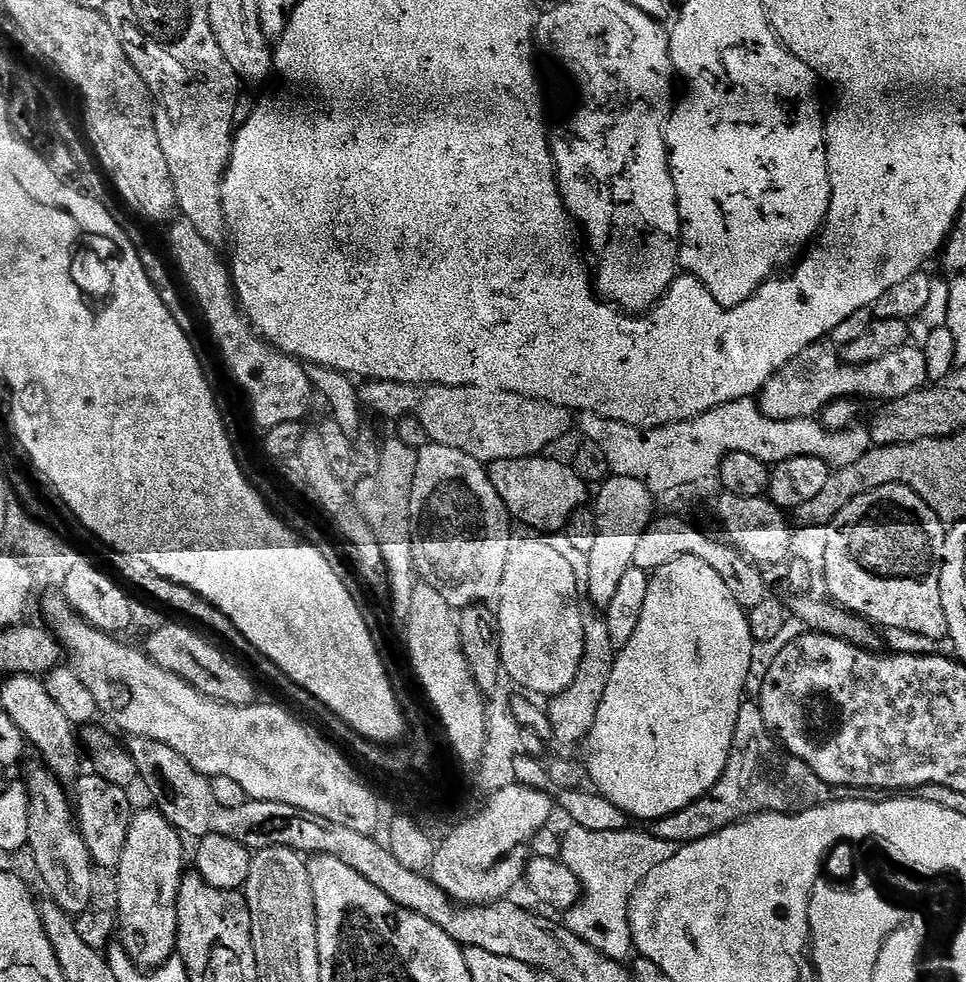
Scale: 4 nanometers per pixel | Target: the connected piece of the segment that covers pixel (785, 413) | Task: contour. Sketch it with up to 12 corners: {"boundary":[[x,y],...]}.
{"boundary":[[827,343],[803,348],[758,393],[771,420],[833,402],[902,398],[929,383],[905,346],[846,364]]}

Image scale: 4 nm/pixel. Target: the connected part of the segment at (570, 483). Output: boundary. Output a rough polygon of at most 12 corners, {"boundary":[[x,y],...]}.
{"boundary":[[542,455],[494,460],[488,477],[513,521],[565,525],[586,484]]}

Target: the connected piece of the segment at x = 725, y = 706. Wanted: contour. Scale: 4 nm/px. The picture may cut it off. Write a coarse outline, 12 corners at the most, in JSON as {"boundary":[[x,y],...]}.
{"boundary":[[702,558],[651,573],[586,737],[655,822],[732,752],[754,643]]}

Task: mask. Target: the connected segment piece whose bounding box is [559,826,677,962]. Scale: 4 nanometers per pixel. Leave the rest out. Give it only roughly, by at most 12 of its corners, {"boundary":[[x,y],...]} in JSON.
{"boundary":[[568,826],[559,859],[580,901],[562,923],[594,950],[633,955],[632,891],[677,845],[651,831]]}

